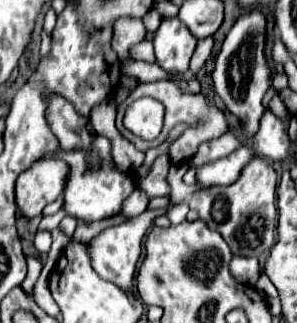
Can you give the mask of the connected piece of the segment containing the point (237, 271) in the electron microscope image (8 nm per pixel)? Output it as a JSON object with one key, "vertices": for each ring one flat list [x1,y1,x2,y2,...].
{"vertices":[[234,256,230,262,230,270,234,278,238,278,238,282,246,282,250,286,258,282,260,272,262,272,258,258,246,258,246,256]]}

